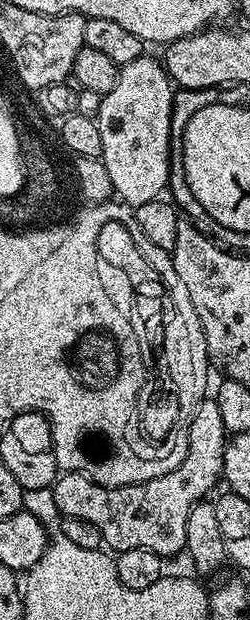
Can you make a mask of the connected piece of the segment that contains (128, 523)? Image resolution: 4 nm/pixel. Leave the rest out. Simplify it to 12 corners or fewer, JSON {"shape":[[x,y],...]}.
{"shape":[[215,398],[192,414],[178,469],[103,487],[65,471],[51,486],[65,519],[109,548],[186,547],[190,509],[224,474],[230,432]]}

